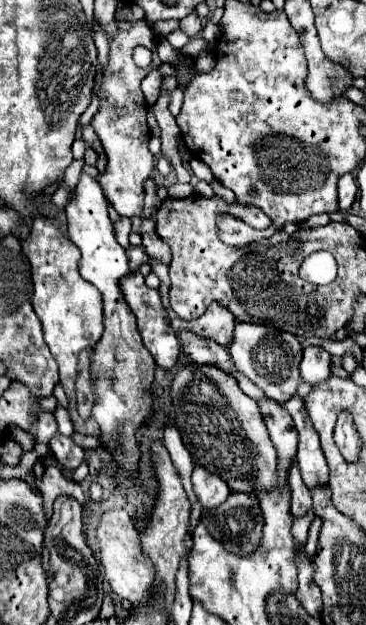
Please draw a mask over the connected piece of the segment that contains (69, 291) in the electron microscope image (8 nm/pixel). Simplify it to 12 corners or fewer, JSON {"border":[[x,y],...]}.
{"border":[[33,219],[23,253],[33,309],[59,365],[77,433],[79,351],[103,335],[99,291],[79,275],[79,249]]}

